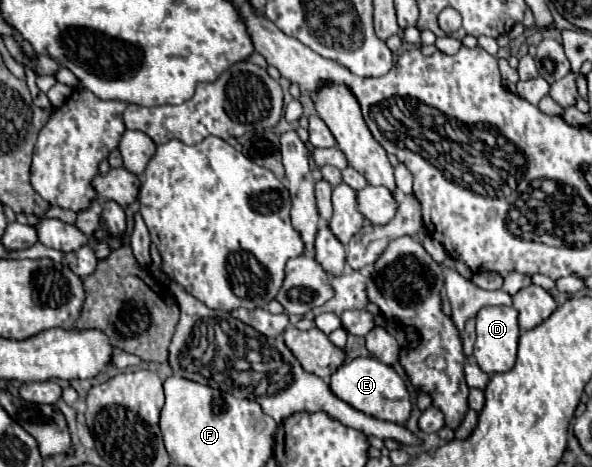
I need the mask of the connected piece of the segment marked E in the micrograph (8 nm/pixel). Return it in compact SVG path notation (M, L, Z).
M360 357L350 363L344 363L338 373L330 377L330 389L354 409L362 409L362 413L370 413L372 417L392 421L392 423L406 423L412 411L410 393L406 389L406 381L386 363L376 357Z

